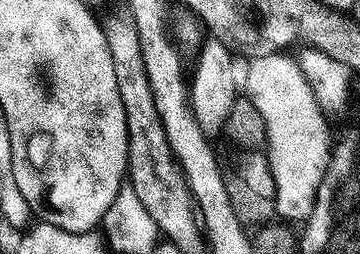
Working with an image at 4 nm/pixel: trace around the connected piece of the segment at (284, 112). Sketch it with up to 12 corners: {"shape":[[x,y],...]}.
{"shape":[[293,56],[251,57],[275,214],[305,222],[332,148]]}

